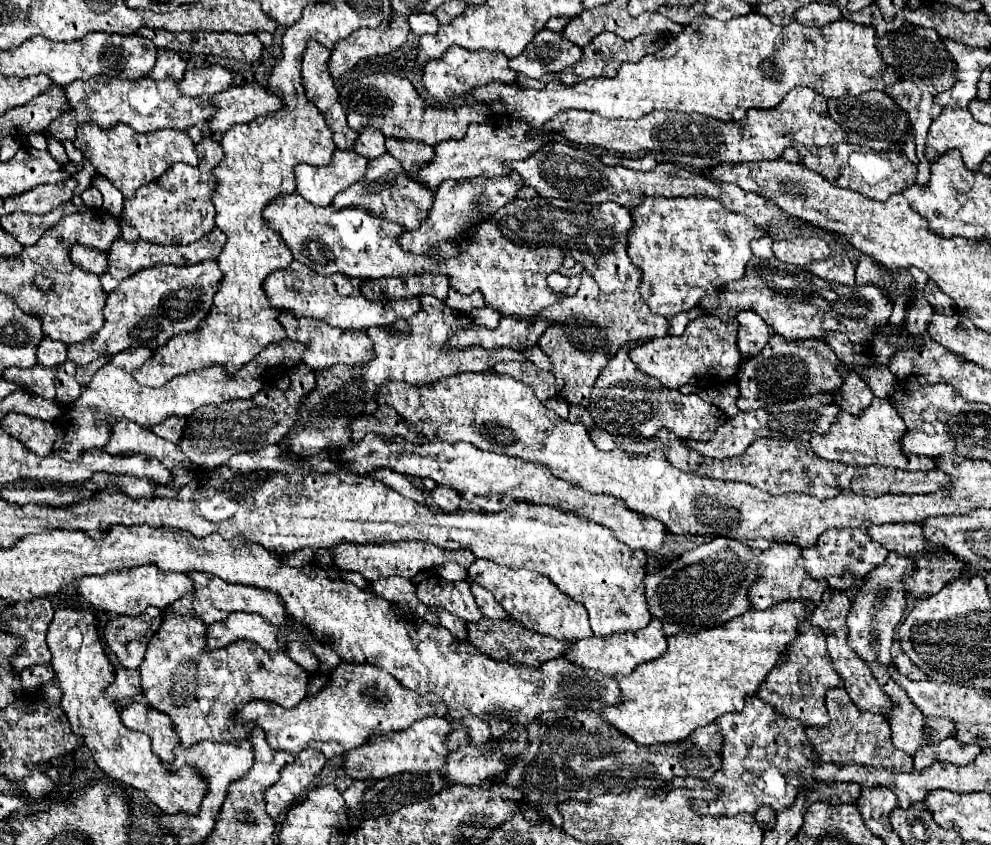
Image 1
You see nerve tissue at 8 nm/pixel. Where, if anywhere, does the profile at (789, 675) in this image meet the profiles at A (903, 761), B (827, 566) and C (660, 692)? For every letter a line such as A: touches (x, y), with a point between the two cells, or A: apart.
A: touches (825, 696)
B: apart
C: touches (785, 657)

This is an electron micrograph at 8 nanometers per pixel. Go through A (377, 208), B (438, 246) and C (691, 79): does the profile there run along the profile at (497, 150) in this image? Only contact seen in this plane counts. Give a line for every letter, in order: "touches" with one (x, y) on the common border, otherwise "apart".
A: touches (424, 184)
B: touches (472, 177)
C: touches (521, 121)

